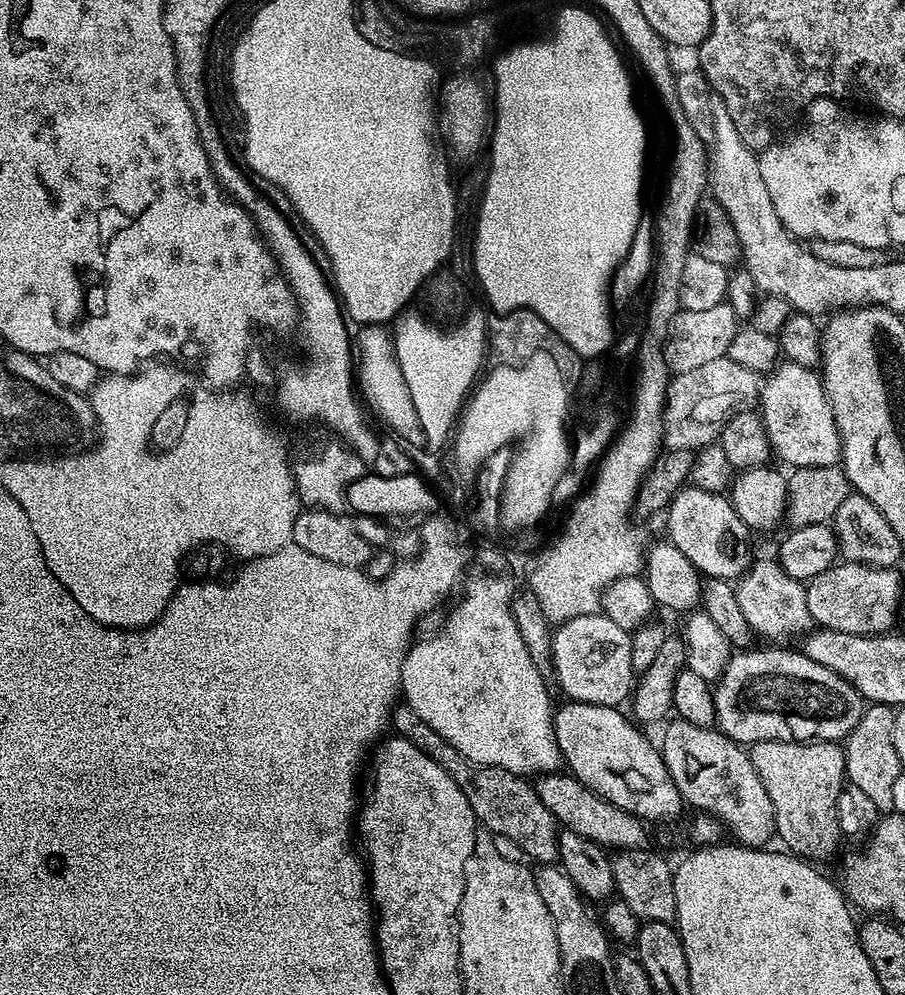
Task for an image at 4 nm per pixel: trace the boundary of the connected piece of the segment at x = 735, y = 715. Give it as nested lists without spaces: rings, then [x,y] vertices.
[[[764,648],[740,652],[723,665],[714,684],[712,708],[716,711],[715,723],[719,731],[741,746],[764,739],[800,740],[800,728],[780,728],[780,672],[784,672],[784,676],[804,676],[804,680],[816,680],[816,704],[812,704],[811,711],[815,716],[821,715],[828,704],[828,688],[840,688],[840,692],[855,689],[840,675],[815,663],[800,650]]]

